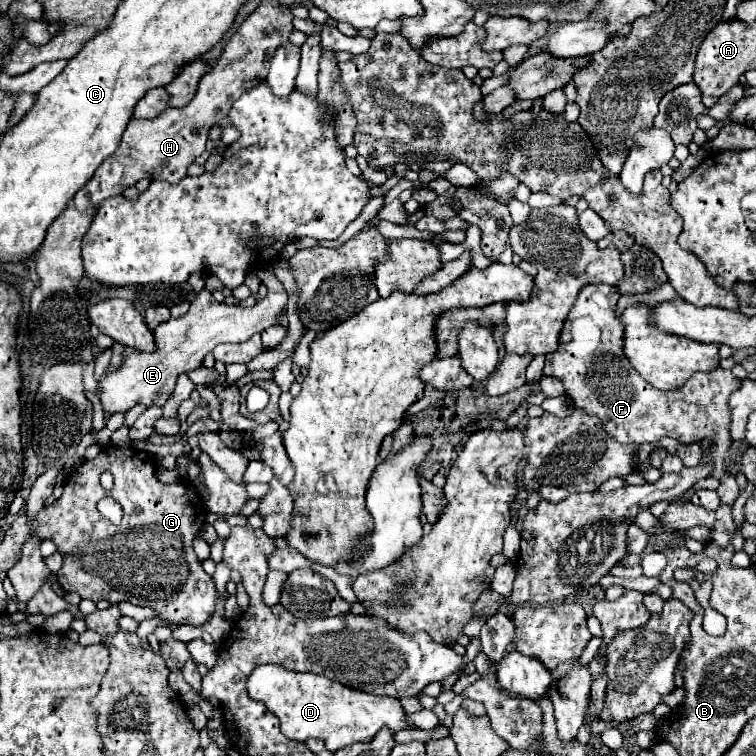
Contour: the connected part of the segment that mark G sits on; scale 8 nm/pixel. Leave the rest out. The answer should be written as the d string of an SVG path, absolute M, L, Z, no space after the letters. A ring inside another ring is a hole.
M134 447L126 449L102 449L100 455L92 461L84 461L76 471L68 477L68 483L64 487L64 493L60 499L56 499L52 505L44 507L34 523L44 523L40 527L42 539L52 539L64 557L62 569L58 573L58 581L64 587L64 591L76 591L82 599L100 601L106 599L110 603L122 603L128 601L132 605L150 607L158 613L164 621L182 621L186 619L190 625L198 627L210 619L210 615L216 609L218 593L214 587L214 579L202 569L202 563L198 561L192 541L204 527L206 517L206 505L202 497L196 493L196 487L190 483L172 483L164 485L156 479L156 465L152 457L146 451L136 451ZM108 471L114 477L114 489L104 491L100 485L100 475ZM100 497L112 497L118 501L124 509L124 537L122 537L122 521L120 525L112 525L108 519L104 519L96 503ZM136 509L142 509L136 513Z

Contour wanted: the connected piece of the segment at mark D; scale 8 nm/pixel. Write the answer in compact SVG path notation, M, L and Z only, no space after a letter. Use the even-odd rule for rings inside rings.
M260 665L248 677L248 693L252 699L262 701L280 719L282 733L288 739L306 741L318 737L324 739L332 753L352 743L372 741L382 727L388 727L392 735L400 729L414 729L414 723L406 719L398 699L350 689L322 675L294 673L280 665Z

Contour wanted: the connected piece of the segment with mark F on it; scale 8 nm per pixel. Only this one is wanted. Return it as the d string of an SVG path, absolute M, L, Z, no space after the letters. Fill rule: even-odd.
M586 285L578 293L560 331L558 351L548 353L546 357L544 375L560 379L572 405L598 417L604 431L608 431L608 437L622 445L658 443L662 437L672 437L678 443L688 445L698 443L704 437L714 437L714 447L710 451L714 459L712 475L722 481L718 487L720 501L732 507L740 495L740 487L736 479L726 473L726 457L732 443L728 433L728 397L740 389L740 379L736 379L732 371L718 367L712 373L696 373L680 391L658 391L648 385L648 381L634 373L636 369L632 369L624 357L624 323L616 315L618 297L618 291L610 285ZM600 297L604 297L608 305L600 305Z

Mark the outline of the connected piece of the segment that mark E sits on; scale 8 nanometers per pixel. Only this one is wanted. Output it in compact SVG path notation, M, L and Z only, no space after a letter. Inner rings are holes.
M258 267L256 273L258 273L258 277L266 283L268 295L266 295L264 299L256 301L252 307L240 307L240 305L224 305L224 303L218 303L218 301L212 297L212 293L208 293L206 289L202 289L202 291L198 293L198 297L192 301L190 311L188 311L186 315L176 317L176 319L172 317L170 321L166 321L166 323L162 323L160 327L156 327L154 331L156 331L156 347L158 347L158 351L154 351L154 353L132 351L132 353L124 359L120 371L110 373L110 375L104 375L102 381L98 383L98 385L100 385L98 397L100 397L102 405L104 405L104 411L106 411L106 413L120 413L120 411L132 409L134 405L158 405L158 407L162 407L162 405L168 401L170 393L174 391L176 377L178 377L180 373L184 373L184 371L192 371L192 369L200 367L202 359L204 359L216 345L220 345L220 343L242 343L242 341L248 341L252 335L262 333L262 331L266 331L266 329L272 327L272 325L278 325L278 317L280 317L280 313L282 313L284 307L286 307L288 295L286 295L282 283L276 279L276 275L272 273L270 267Z

